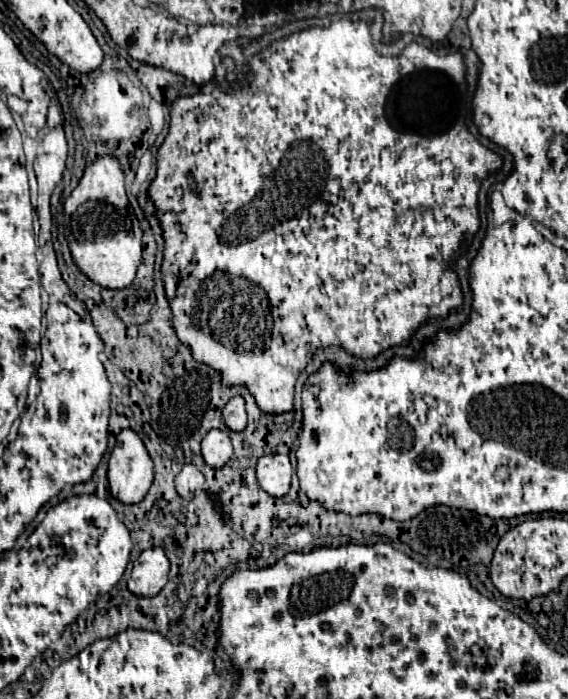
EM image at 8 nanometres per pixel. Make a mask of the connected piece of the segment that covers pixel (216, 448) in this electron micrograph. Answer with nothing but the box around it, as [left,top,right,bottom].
[201,429,233,469]

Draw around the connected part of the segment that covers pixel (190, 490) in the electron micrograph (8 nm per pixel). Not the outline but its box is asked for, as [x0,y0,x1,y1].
[175,463,205,499]

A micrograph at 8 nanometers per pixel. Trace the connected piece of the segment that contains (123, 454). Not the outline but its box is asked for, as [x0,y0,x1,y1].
[107,429,153,505]

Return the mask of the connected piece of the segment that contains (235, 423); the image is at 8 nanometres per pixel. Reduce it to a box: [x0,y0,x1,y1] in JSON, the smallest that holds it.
[223,395,247,431]

